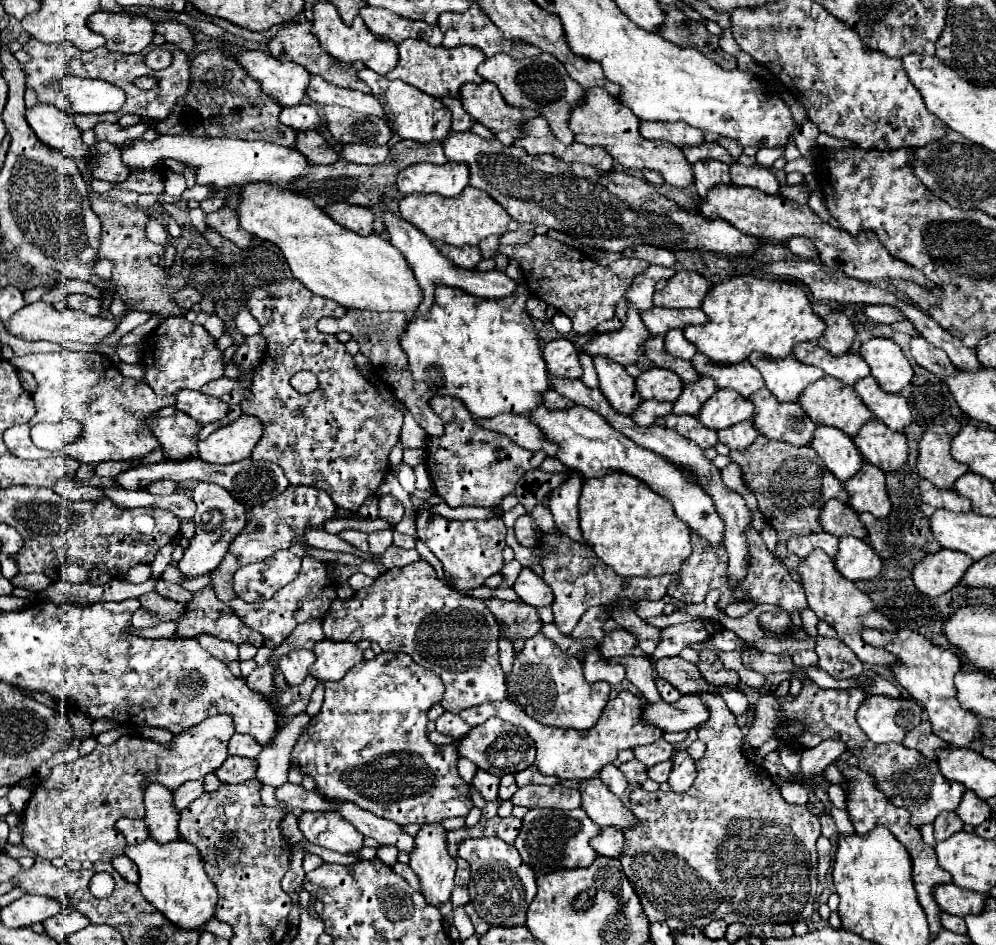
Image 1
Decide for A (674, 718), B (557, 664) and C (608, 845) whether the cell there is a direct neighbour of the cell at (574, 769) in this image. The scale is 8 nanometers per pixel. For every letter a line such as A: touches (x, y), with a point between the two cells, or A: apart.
A: touches (646, 723)
B: touches (555, 726)
C: apart

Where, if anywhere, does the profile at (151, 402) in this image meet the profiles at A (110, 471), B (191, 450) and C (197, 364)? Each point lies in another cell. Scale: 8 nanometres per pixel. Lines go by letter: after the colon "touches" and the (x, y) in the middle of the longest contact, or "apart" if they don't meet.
A: touches (114, 460)
B: touches (149, 427)
C: touches (155, 392)

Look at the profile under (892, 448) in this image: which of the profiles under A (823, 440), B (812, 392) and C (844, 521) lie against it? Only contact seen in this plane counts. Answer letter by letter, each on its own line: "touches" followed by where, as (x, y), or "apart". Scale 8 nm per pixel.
A: touches (857, 449)
B: touches (862, 425)
C: apart

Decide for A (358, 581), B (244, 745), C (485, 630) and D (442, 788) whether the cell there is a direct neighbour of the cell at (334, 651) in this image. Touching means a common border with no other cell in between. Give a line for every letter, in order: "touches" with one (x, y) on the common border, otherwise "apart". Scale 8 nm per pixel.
A: apart
B: apart
C: touches (339, 640)
D: touches (346, 673)

